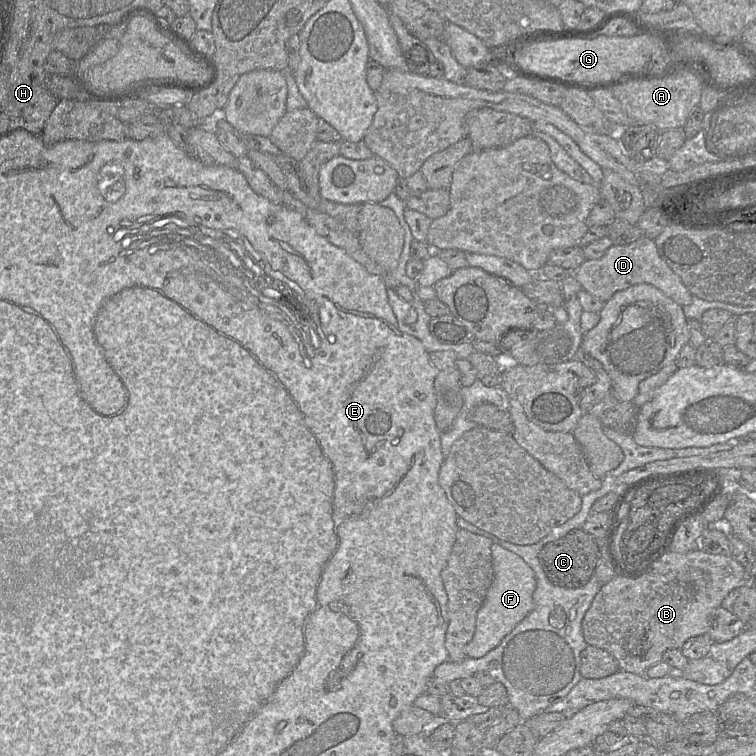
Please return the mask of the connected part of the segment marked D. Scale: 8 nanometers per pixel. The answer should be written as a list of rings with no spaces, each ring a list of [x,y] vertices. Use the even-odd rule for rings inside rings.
[[[644,235],[630,244],[613,244],[601,258],[585,259],[577,269],[572,271],[572,275],[582,289],[603,302],[609,300],[616,292],[641,283],[653,285],[680,306],[692,302],[690,291],[658,254],[655,241]]]

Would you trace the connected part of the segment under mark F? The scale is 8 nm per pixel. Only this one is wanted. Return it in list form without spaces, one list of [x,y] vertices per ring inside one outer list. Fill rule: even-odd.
[[[494,543],[491,545],[493,581],[477,613],[475,633],[465,645],[469,658],[481,658],[496,648],[534,608],[533,593],[536,579],[532,568],[518,555]]]

